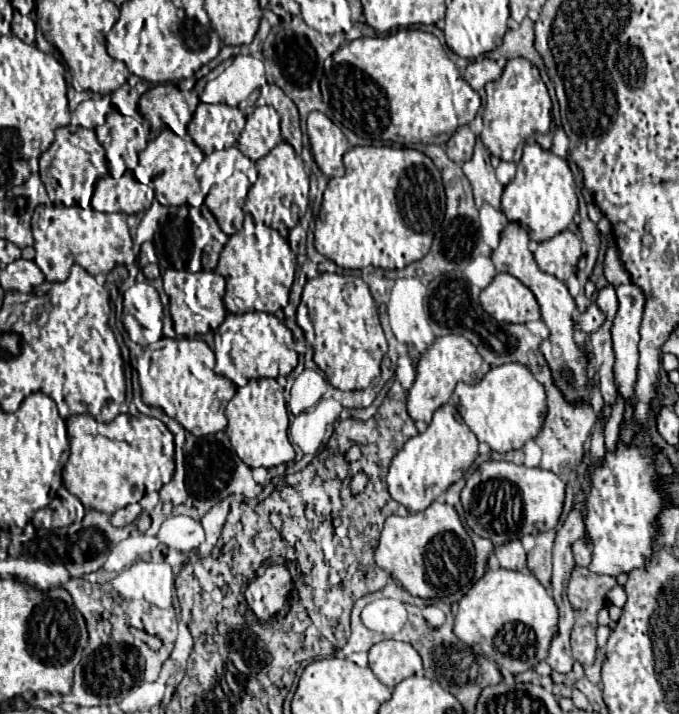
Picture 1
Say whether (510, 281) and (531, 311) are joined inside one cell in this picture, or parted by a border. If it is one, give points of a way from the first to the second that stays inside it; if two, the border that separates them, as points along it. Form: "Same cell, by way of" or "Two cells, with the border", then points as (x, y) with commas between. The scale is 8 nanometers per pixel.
Same cell, by way of (512, 296), (532, 308)

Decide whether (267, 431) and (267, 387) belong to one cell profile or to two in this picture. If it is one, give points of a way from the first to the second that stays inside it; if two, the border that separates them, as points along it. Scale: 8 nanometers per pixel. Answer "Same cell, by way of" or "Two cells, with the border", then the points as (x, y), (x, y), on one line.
Same cell, by way of (261, 402)

